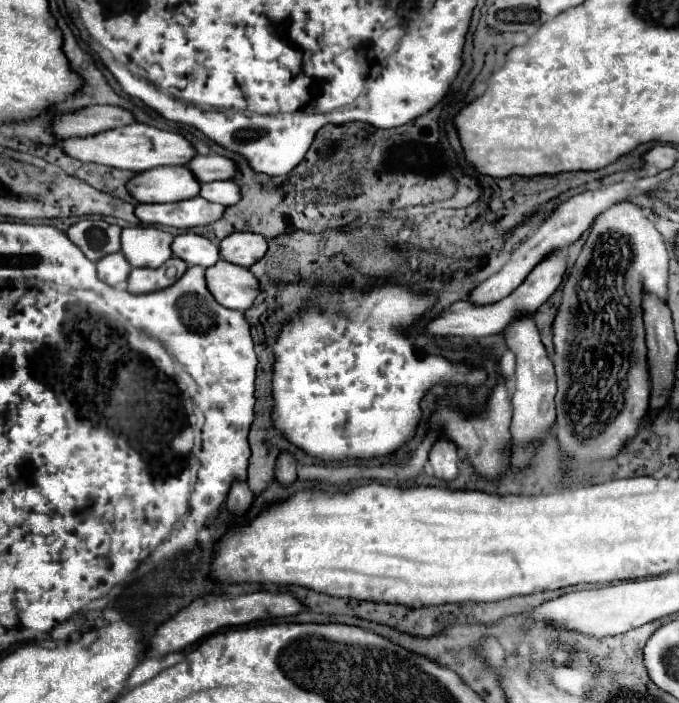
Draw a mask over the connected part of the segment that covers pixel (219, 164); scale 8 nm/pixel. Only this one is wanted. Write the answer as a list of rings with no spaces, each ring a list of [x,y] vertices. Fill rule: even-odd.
[[[218,154],[208,156],[196,156],[190,160],[188,168],[194,172],[194,176],[200,182],[214,182],[214,180],[232,180],[234,172],[238,172],[238,166],[234,160]]]

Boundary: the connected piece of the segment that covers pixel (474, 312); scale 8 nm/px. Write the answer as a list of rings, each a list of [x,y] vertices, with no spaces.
[[[554,252],[550,254],[546,260],[542,260],[530,274],[528,278],[504,300],[494,302],[494,304],[472,304],[470,300],[466,302],[454,302],[448,310],[444,310],[436,320],[432,320],[424,332],[432,334],[432,336],[468,336],[468,338],[480,338],[480,336],[490,336],[490,334],[498,334],[502,330],[508,328],[508,324],[512,324],[514,320],[518,320],[518,316],[530,316],[534,314],[540,304],[544,304],[552,292],[560,286],[562,276],[566,270],[566,254],[564,252]]]

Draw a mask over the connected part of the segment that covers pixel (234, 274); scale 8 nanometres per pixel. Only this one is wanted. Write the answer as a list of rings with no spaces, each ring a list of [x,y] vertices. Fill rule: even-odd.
[[[224,260],[206,268],[206,284],[218,304],[240,312],[248,310],[258,294],[258,280],[252,272]]]

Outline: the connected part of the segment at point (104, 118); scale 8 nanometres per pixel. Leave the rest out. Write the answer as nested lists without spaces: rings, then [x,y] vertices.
[[[88,106],[74,114],[66,114],[58,118],[52,126],[52,132],[58,138],[86,138],[98,132],[122,128],[132,124],[134,114],[120,106]]]

